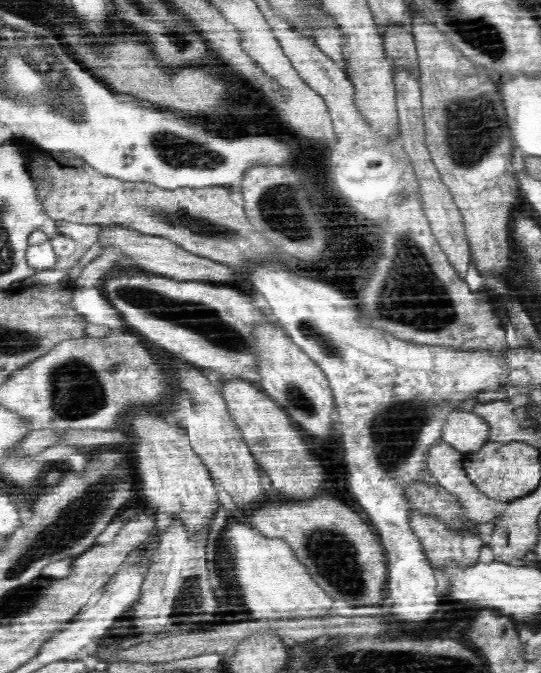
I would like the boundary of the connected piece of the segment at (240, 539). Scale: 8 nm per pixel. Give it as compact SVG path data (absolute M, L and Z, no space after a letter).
M232 522L224 530L222 550L244 606L252 610L252 618L284 618L288 614L322 616L334 604L334 600L310 578L284 539L266 537L255 527L250 528L250 524Z

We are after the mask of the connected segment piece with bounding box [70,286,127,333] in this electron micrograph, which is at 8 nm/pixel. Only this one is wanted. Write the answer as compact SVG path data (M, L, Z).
M73 286L70 305L88 323L106 326L111 331L127 332L124 321L118 317L116 309L104 298L98 287Z

